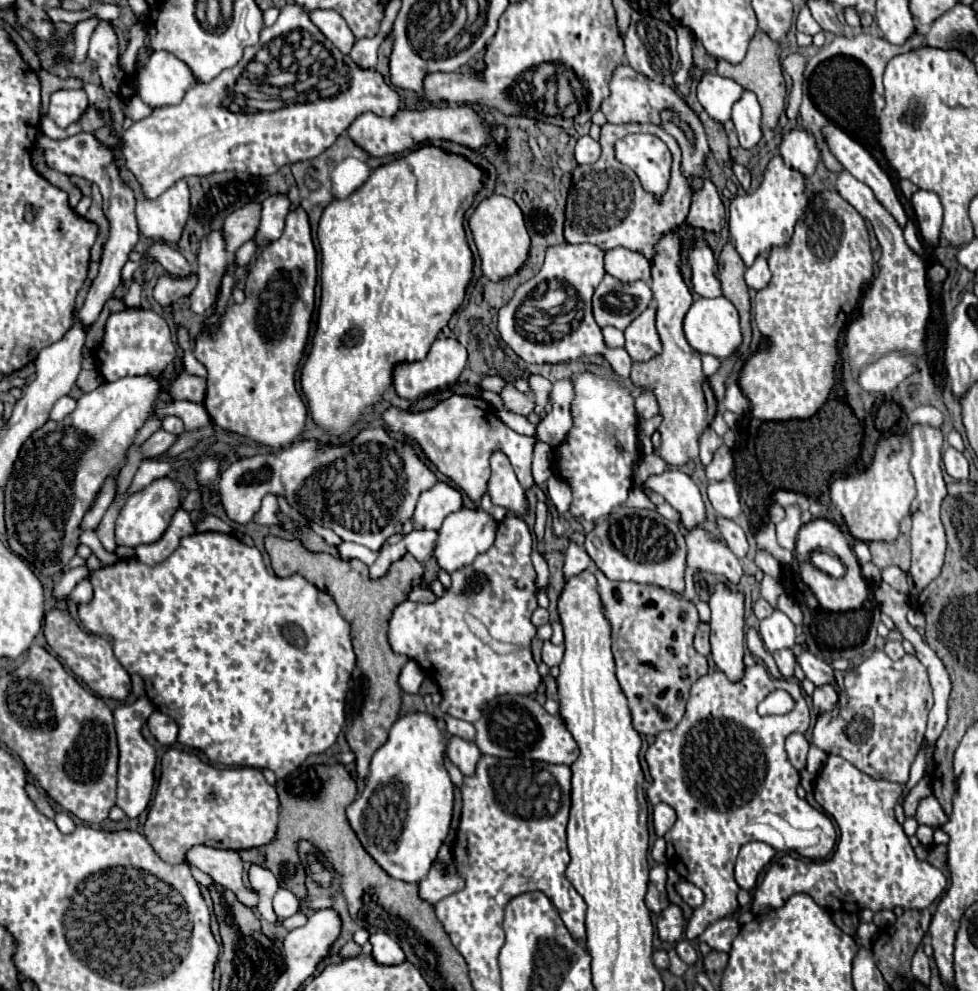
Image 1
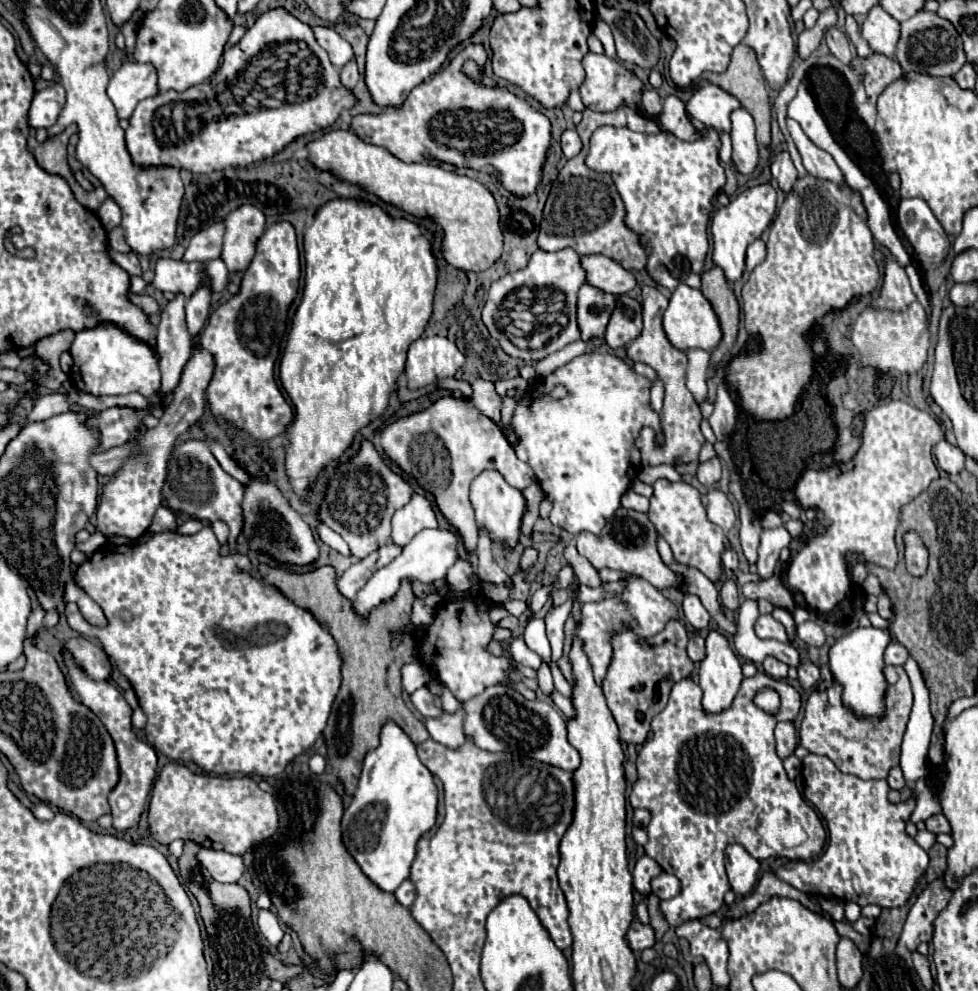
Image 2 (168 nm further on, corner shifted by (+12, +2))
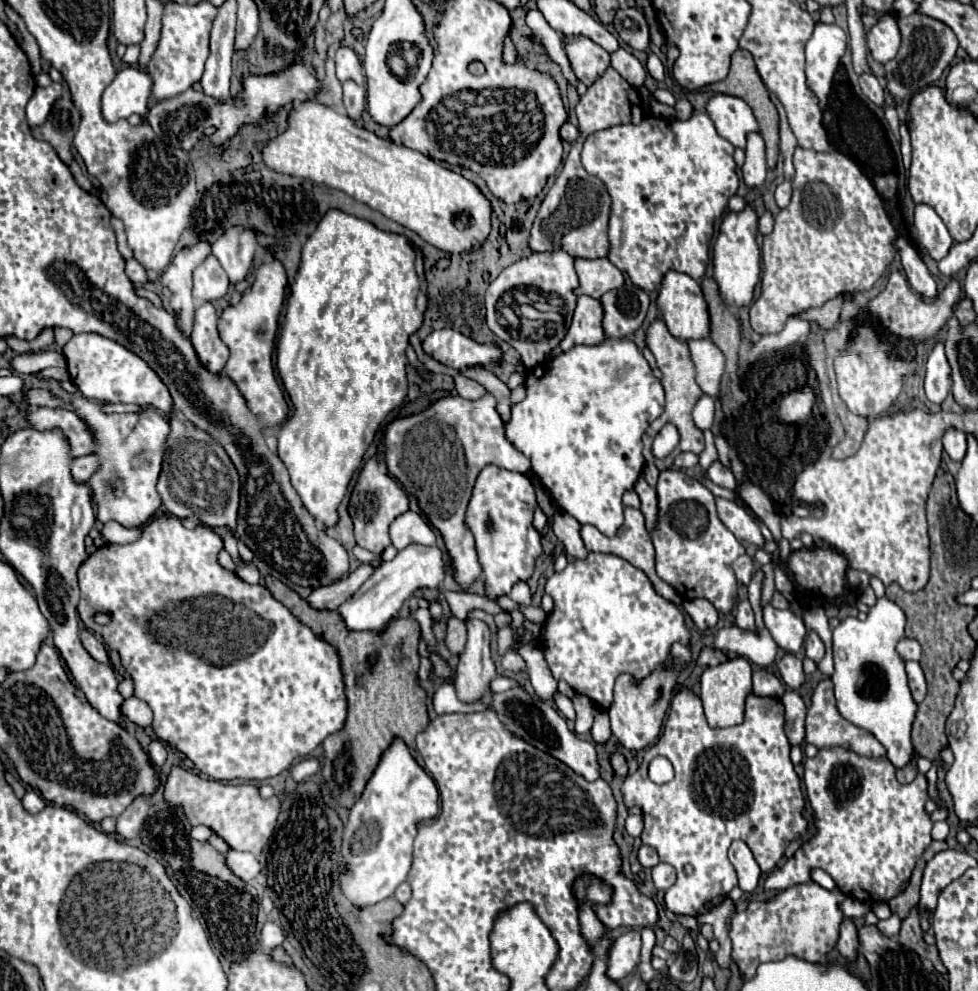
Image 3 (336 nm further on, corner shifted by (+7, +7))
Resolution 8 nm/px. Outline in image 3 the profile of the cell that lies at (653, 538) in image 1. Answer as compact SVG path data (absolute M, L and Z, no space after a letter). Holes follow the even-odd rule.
M625 508L625 522L623 522L623 526L619 528L619 532L617 532L613 538L603 536L595 526L589 526L589 524L581 526L581 538L583 538L583 544L585 544L585 548L587 548L589 552L615 554L615 556L627 560L629 564L641 568L641 570L647 574L647 578L651 580L651 584L655 586L655 590L657 590L663 598L667 598L669 602L681 606L681 602L683 602L681 596L677 596L677 592L673 592L673 588L669 588L669 584L665 584L665 580L661 580L661 578L657 576L655 568L653 568L653 556L655 556L655 552L653 552L653 542L649 540L649 532L647 532L647 528L645 528L645 516L643 516L641 510L637 510L637 508Z

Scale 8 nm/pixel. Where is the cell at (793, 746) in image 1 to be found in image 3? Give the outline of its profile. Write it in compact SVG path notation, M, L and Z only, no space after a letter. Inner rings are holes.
M787 690L781 696L785 706L785 734L791 746L801 746L805 738L805 714L807 708L795 690Z

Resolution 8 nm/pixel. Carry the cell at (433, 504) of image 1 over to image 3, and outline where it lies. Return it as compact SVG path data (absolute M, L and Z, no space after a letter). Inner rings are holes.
M407 510L405 514L397 516L397 520L393 520L393 524L389 526L389 534L397 550L403 550L405 546L413 542L423 544L423 546L435 544L435 532L431 524L425 520L423 514L413 512L413 510Z

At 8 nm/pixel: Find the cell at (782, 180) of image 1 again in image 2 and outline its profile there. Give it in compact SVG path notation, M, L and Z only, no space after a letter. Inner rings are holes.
M770 183L760 185L760 187L752 187L744 193L740 193L732 203L728 203L726 207L720 207L714 217L712 217L712 241L714 241L714 265L720 267L724 271L724 277L728 283L740 281L744 267L746 267L746 247L764 233L764 229L768 227L768 223L774 219L774 211L776 211L776 191Z

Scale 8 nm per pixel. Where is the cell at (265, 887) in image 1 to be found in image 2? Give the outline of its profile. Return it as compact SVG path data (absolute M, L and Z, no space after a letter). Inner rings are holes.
M260 909L260 915L258 915L258 927L262 931L262 935L266 937L266 941L270 945L278 945L284 937L284 931L280 929L278 925L278 919L274 913L270 913L268 909Z

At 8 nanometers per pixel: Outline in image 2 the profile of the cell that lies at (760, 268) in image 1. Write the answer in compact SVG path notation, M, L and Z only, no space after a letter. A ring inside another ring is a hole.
M756 239L750 247L748 247L748 257L746 257L746 271L752 271L756 265L760 265L760 261L764 261L766 257L766 243L762 239Z

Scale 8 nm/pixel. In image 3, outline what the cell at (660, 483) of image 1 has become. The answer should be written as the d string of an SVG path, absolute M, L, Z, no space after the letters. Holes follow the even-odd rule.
M669 468L659 474L657 496L659 526L651 534L657 554L657 574L669 582L683 600L707 598L719 612L731 612L737 598L737 578L731 564L737 556L745 554L745 548L717 518L713 494L697 478Z

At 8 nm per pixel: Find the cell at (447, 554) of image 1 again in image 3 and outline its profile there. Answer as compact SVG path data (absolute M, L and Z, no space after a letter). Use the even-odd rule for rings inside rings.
M409 544L409 548L399 550L393 560L381 562L373 576L347 602L343 602L337 612L343 616L349 630L381 630L391 618L397 616L403 602L411 598L417 588L437 588L443 578L445 560L441 548Z

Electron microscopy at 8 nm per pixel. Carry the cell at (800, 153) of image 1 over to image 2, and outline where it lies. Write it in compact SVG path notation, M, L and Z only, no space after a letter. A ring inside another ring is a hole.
M782 151L782 153L778 153L774 157L774 161L772 161L772 177L778 181L778 187L784 193L788 193L792 189L792 185L796 183L798 175L796 175L796 169L794 169L794 165L790 161L790 155L786 151Z

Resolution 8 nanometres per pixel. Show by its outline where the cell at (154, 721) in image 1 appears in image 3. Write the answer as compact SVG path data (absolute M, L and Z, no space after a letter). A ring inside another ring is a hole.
M127 698L123 702L123 714L129 722L141 726L141 728L149 728L151 726L151 720L153 720L153 712L151 708L139 700L139 698Z

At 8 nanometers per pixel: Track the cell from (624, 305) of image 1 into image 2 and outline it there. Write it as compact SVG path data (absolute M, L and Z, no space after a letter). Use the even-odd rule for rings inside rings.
M582 285L578 291L578 329L582 341L590 343L594 337L602 337L608 325L608 317L616 307L616 295L600 293L592 285Z

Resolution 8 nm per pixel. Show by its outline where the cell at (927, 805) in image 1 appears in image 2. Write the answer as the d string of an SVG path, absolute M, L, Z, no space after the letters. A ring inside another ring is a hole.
M940 813L940 815L934 815L926 821L926 829L932 831L932 833L950 833L950 821Z

